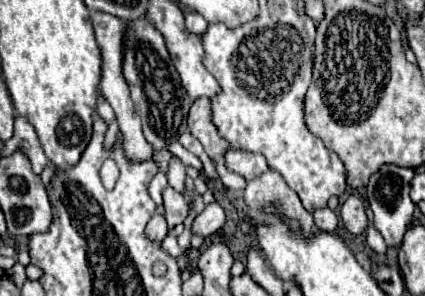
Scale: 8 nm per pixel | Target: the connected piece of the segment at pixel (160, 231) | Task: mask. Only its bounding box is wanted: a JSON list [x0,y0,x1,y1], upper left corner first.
[146,215,168,241]

